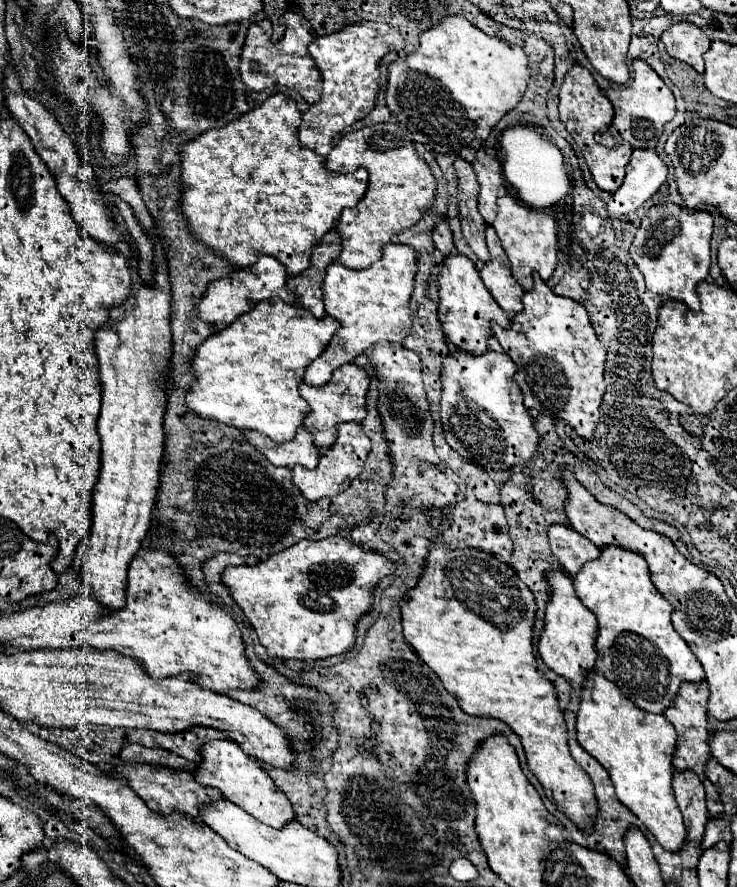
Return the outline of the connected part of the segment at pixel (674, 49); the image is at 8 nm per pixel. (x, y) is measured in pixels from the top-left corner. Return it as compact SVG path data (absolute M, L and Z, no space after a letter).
M674 23L662 33L662 43L666 45L666 51L688 65L692 65L698 73L704 71L704 59L702 55L710 47L710 39L704 35L700 27L694 23Z

